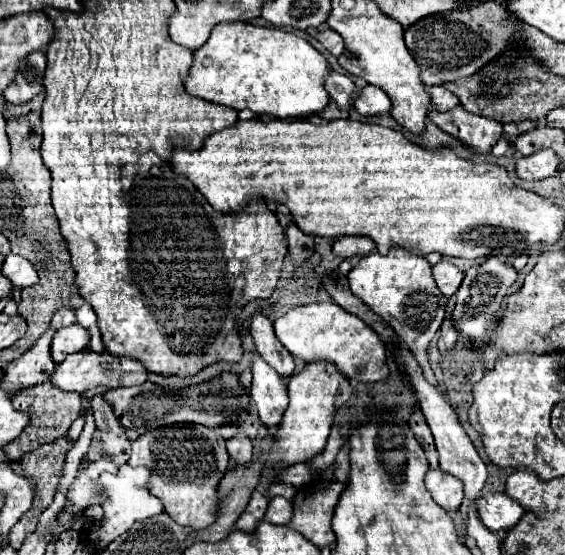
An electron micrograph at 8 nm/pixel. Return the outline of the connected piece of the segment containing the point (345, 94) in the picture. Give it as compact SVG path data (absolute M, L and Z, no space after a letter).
M331 73L325 79L325 89L331 95L331 99L341 107L341 109L351 109L353 107L353 97L355 97L355 85L347 75Z

